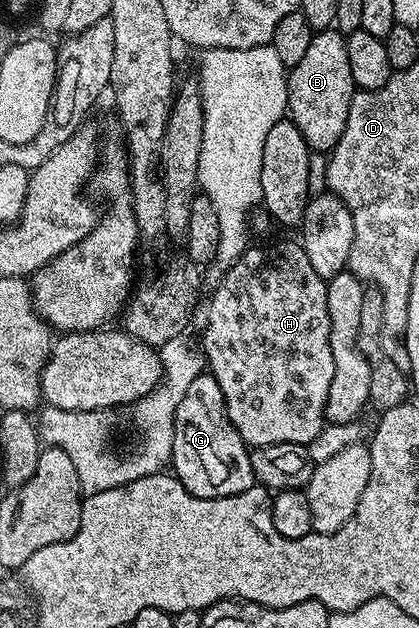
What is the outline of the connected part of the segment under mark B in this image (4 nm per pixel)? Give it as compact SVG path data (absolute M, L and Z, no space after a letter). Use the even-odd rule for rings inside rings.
M338 29L318 30L312 36L309 48L305 51L305 59L301 63L290 66L287 75L287 113L289 120L301 131L305 143L316 154L330 154L335 144L341 139L345 131L345 119L349 119L349 103L357 92L353 83L353 75L349 72L349 51L347 50L347 38Z

